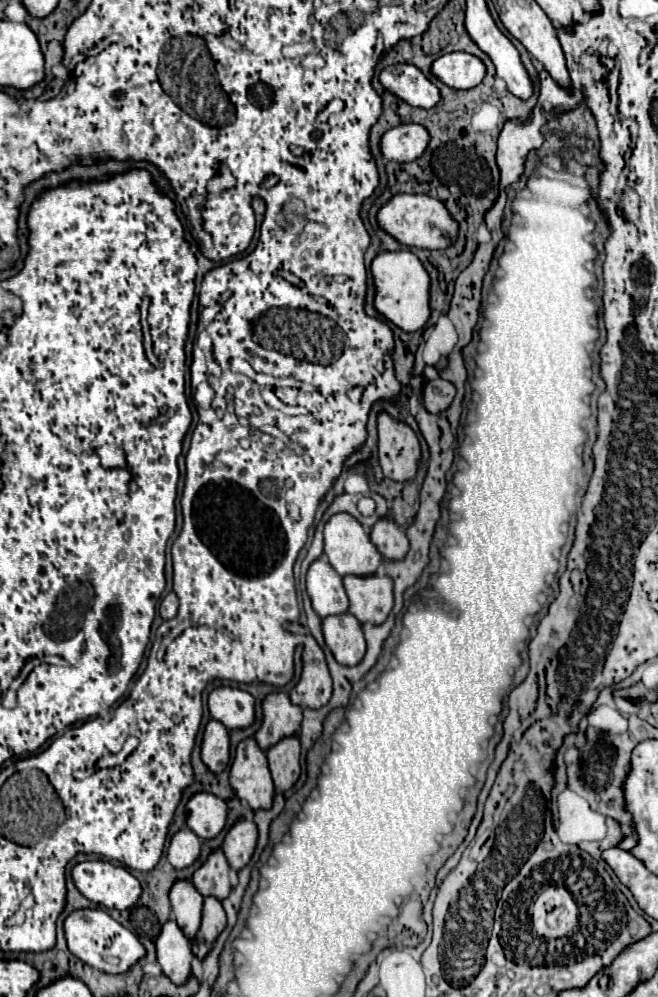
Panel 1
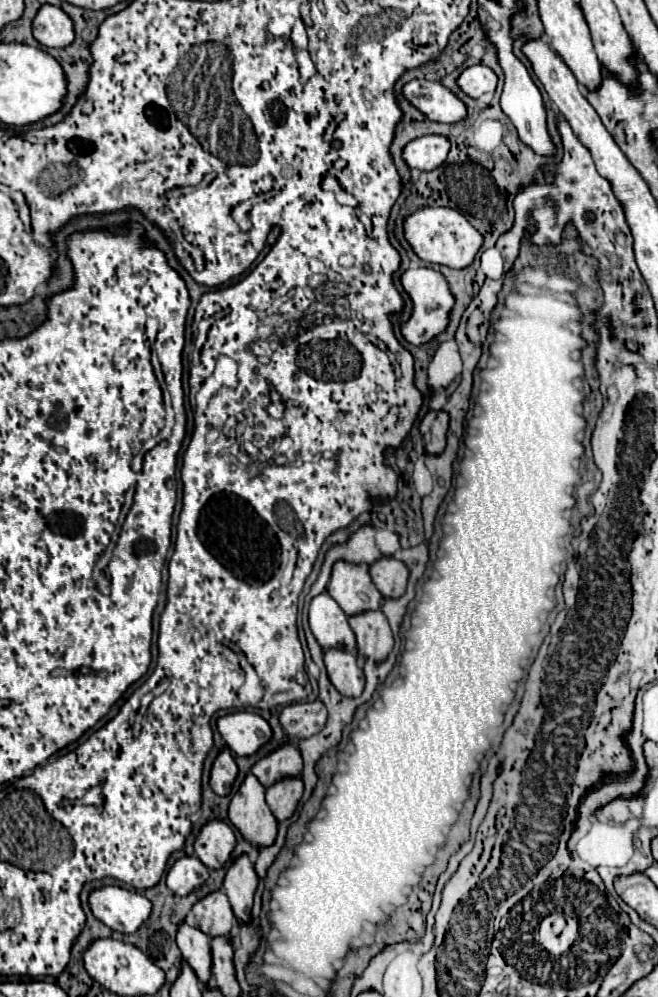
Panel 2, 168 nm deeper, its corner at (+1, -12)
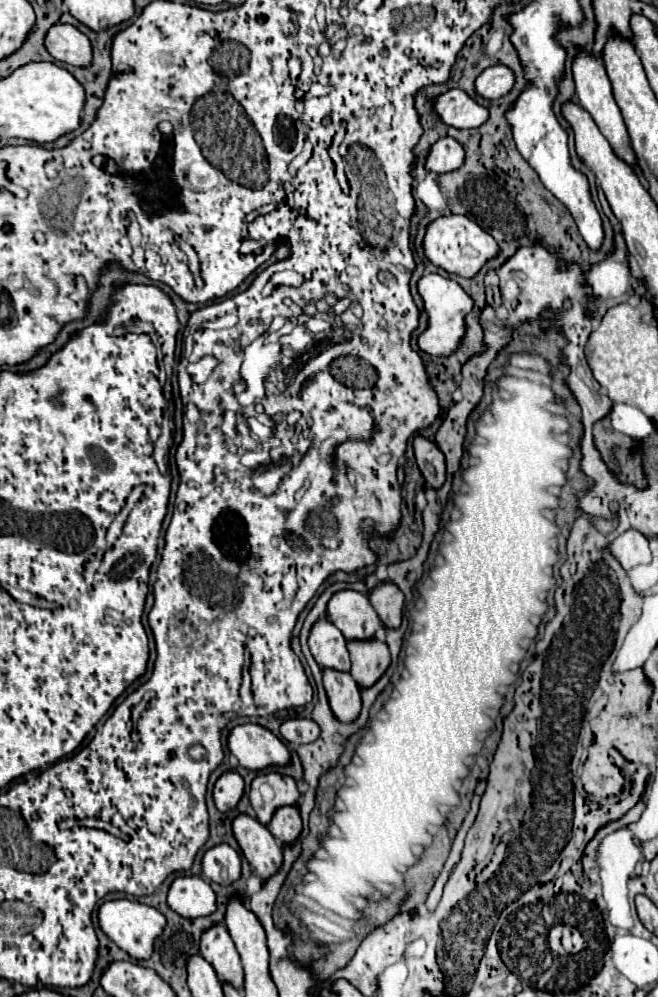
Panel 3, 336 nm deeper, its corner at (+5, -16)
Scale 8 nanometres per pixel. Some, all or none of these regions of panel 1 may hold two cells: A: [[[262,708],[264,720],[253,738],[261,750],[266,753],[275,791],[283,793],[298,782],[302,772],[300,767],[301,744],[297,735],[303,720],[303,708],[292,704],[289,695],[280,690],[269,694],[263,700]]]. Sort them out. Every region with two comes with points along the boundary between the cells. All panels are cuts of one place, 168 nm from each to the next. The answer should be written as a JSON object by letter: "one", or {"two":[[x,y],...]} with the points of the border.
{"A":{"two":[[296,736],[292,735],[280,739],[266,752]]}}

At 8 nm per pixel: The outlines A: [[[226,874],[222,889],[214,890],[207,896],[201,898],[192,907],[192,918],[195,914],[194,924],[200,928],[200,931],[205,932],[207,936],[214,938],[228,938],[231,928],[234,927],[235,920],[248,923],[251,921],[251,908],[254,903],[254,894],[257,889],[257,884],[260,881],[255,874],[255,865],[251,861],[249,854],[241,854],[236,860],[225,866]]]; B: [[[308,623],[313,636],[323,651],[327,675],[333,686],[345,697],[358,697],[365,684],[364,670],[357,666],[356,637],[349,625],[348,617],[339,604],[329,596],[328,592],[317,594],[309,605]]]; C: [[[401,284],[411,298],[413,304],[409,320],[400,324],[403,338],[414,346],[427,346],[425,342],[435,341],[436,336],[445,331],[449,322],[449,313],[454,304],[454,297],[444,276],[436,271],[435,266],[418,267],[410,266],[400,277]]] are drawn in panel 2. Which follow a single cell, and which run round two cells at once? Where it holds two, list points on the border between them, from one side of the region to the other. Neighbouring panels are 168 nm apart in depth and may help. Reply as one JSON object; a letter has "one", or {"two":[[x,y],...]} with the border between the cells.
{"A":{"two":[[222,889],[228,898],[230,908],[236,919]]},"B":{"two":[[323,652],[328,647],[343,647],[355,655]]},"C":"one"}

